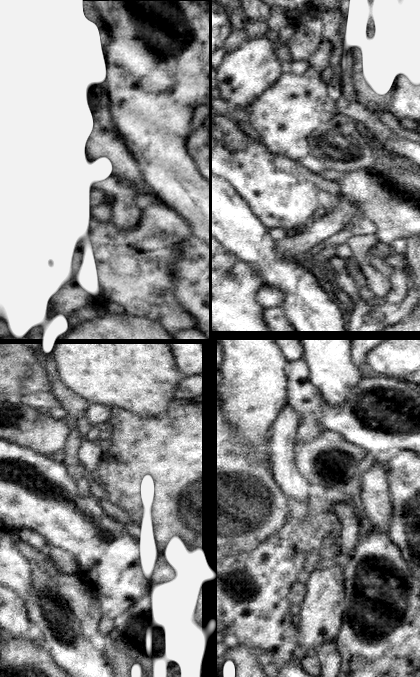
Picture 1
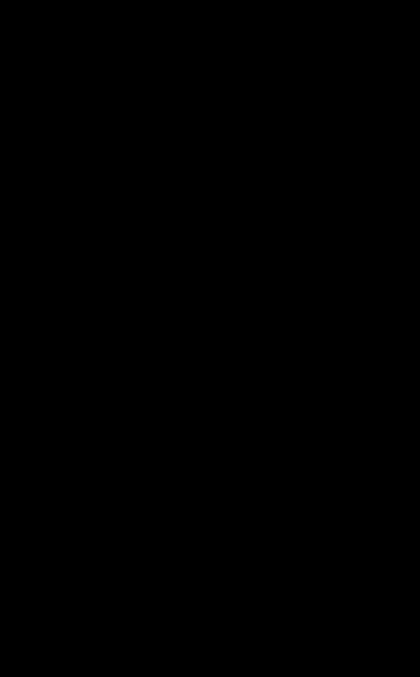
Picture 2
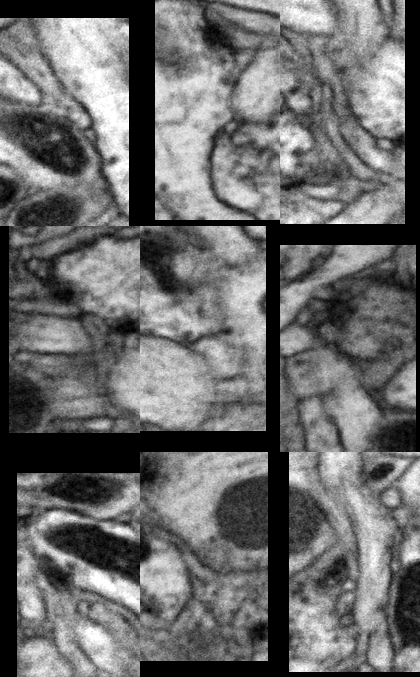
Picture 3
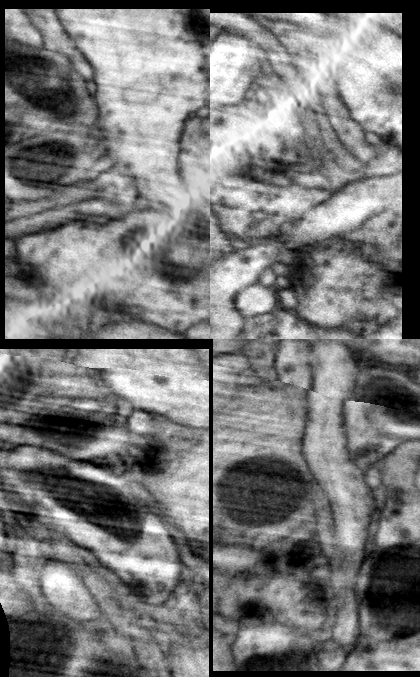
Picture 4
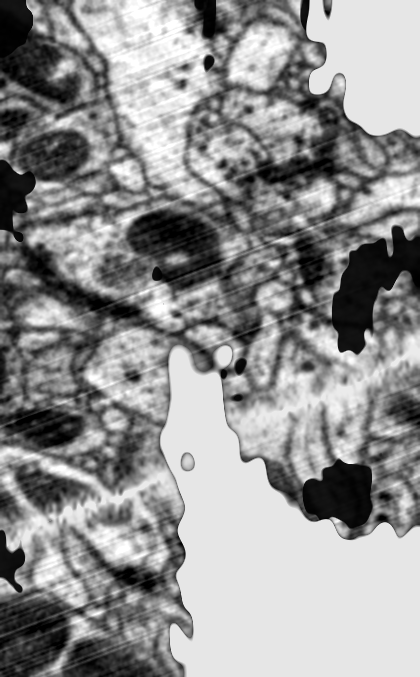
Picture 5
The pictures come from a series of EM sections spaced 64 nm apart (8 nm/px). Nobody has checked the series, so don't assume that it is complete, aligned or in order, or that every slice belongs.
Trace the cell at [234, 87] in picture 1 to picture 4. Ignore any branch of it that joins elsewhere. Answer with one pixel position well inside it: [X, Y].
[224, 71]

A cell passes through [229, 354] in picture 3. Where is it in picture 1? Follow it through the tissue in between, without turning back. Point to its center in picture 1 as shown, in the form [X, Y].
[190, 357]

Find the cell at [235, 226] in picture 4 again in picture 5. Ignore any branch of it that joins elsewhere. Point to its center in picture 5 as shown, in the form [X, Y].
[228, 157]

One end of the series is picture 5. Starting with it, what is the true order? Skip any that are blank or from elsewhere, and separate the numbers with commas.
5, 4, 3, 1

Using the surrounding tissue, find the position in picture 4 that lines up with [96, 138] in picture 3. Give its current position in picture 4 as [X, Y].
[94, 90]

